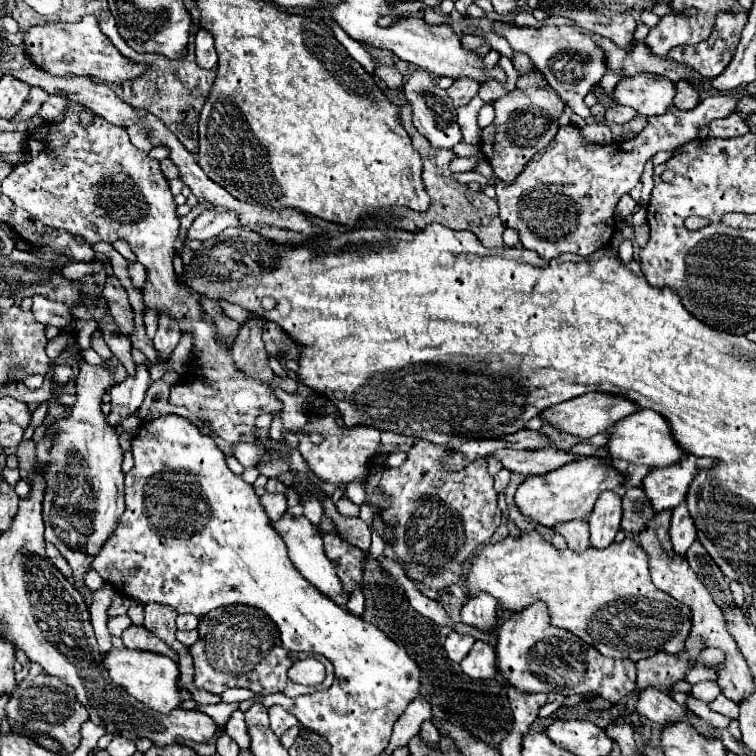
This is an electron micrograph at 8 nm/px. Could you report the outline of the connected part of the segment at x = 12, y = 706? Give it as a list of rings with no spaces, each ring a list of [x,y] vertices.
[[[31,664],[31,672],[13,692],[13,698],[9,700],[5,714],[13,730],[49,732],[53,734],[53,738],[57,738],[65,746],[67,754],[71,754],[79,746],[79,740],[81,740],[79,728],[89,716],[87,716],[85,706],[77,702],[73,690],[69,690],[67,686],[49,686],[51,682],[53,680],[49,678],[49,674],[45,674],[45,670],[37,670],[37,664]]]

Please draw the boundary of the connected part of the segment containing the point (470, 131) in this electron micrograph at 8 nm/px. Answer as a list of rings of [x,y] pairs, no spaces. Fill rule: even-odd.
[[[479,96],[473,98],[465,108],[457,110],[459,116],[459,128],[463,134],[465,144],[479,144],[481,142],[481,128],[477,126],[477,112],[483,106],[483,100]]]

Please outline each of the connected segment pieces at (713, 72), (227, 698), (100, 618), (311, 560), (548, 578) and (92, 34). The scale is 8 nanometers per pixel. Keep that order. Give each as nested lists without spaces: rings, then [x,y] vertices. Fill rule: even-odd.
[[[745,12],[717,14],[713,34],[705,42],[695,46],[675,46],[669,50],[667,56],[679,64],[693,68],[705,78],[715,78],[731,62],[745,22]]]
[[[229,688],[221,695],[221,701],[225,703],[240,703],[252,698],[255,694],[246,688]]]
[[[105,582],[101,588],[93,590],[93,600],[91,600],[91,606],[89,606],[91,622],[93,622],[93,628],[95,628],[95,636],[97,636],[97,642],[99,642],[101,656],[105,652],[109,652],[109,648],[111,648],[111,636],[109,636],[109,630],[107,630],[107,622],[109,622],[107,610],[109,610],[115,596],[119,596],[119,592]]]
[[[283,514],[283,518],[281,518],[279,522],[273,522],[273,526],[277,526],[277,532],[285,538],[285,544],[287,544],[287,550],[289,550],[289,558],[291,558],[291,562],[297,566],[297,570],[299,570],[309,582],[313,582],[323,594],[327,594],[337,606],[347,608],[349,592],[343,588],[343,582],[341,582],[341,578],[337,576],[339,566],[335,566],[335,562],[331,562],[331,560],[327,558],[327,554],[325,554],[325,546],[323,546],[323,538],[321,538],[319,526],[311,524],[305,516],[293,518],[293,516],[289,516],[289,514]]]
[[[531,530],[517,540],[505,538],[503,542],[487,544],[475,554],[473,566],[467,576],[467,596],[473,596],[477,592],[493,594],[499,606],[503,606],[505,610],[521,610],[529,602],[543,600],[549,606],[553,626],[577,634],[609,658],[627,658],[631,662],[653,656],[657,652],[681,652],[693,626],[689,606],[673,600],[673,596],[665,594],[651,582],[649,554],[631,538],[613,542],[603,550],[589,548],[585,552],[573,552],[569,548],[557,550],[541,534]]]
[[[85,14],[79,22],[47,22],[43,26],[33,26],[25,32],[25,52],[41,66],[43,70],[51,72],[53,76],[91,76],[103,82],[125,82],[141,76],[147,66],[125,58],[113,42],[101,32],[97,18]]]

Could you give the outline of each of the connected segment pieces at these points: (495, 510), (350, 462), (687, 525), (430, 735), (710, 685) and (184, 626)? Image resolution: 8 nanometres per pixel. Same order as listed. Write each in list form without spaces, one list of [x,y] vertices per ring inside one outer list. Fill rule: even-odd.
[[[415,440],[411,450],[407,452],[407,460],[399,468],[383,470],[379,486],[389,494],[389,506],[383,510],[385,522],[391,524],[393,534],[393,548],[397,558],[403,560],[405,574],[413,580],[423,584],[425,588],[441,590],[451,584],[459,584],[465,572],[465,566],[475,554],[475,550],[489,542],[497,526],[501,524],[501,510],[497,506],[497,492],[493,488],[493,476],[487,472],[487,460],[477,458],[461,470],[447,470],[443,460],[451,456],[453,450],[449,446],[437,446],[433,442]]]
[[[339,412],[325,414],[325,416],[313,416],[305,424],[303,430],[281,430],[281,438],[287,438],[289,434],[295,434],[299,438],[299,452],[303,454],[303,458],[309,462],[311,470],[319,478],[323,478],[331,484],[337,484],[337,482],[349,484],[351,480],[367,476],[367,462],[369,462],[369,456],[373,456],[377,452],[381,432],[377,428],[371,428],[371,426],[351,426],[351,428],[347,428],[347,426],[339,424],[339,418],[341,418]],[[313,432],[323,436],[321,444],[309,442]]]
[[[683,502],[681,506],[677,506],[673,510],[673,518],[671,518],[671,542],[673,542],[673,550],[683,556],[687,552],[687,548],[693,544],[693,540],[697,538],[697,530],[693,524],[693,518],[687,510],[687,504]]]
[[[425,720],[423,724],[421,724],[421,728],[423,728],[423,738],[427,738],[429,740],[429,744],[433,744],[433,746],[437,746],[437,742],[439,742],[439,730],[435,728],[435,724],[431,722],[431,720]]]
[[[697,682],[691,690],[693,698],[697,700],[703,700],[703,702],[711,702],[715,700],[719,694],[721,694],[721,688],[717,682]]]
[[[179,614],[177,616],[177,630],[195,630],[199,620],[193,614]]]

